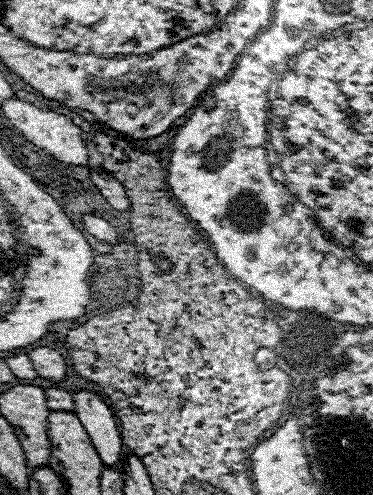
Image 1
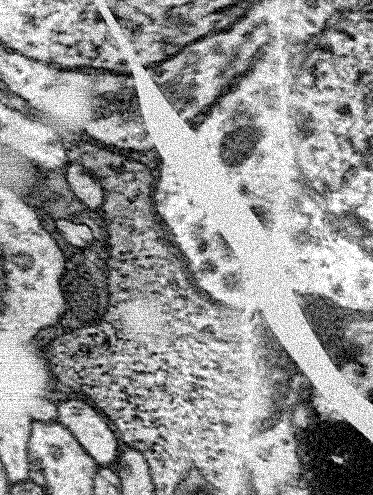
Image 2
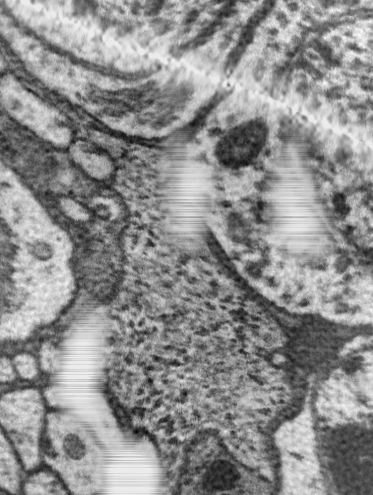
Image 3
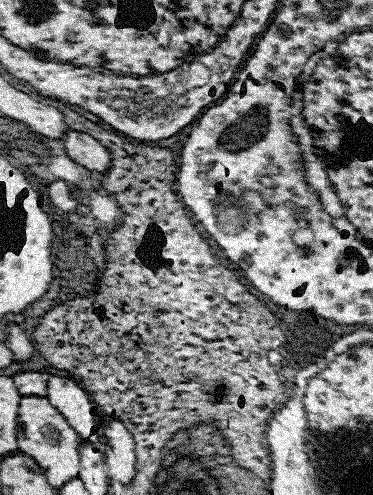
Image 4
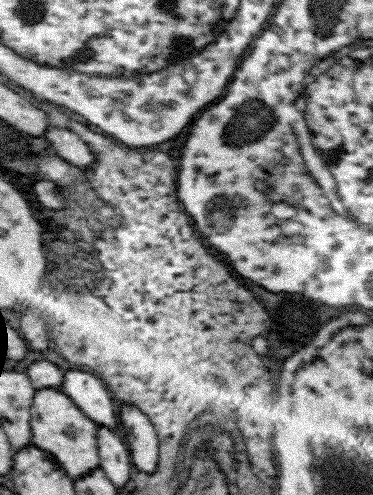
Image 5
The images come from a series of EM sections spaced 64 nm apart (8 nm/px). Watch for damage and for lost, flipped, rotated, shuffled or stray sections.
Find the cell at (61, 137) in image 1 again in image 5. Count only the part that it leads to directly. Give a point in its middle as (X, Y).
(5, 104)

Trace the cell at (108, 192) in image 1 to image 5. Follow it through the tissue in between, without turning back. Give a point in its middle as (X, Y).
(70, 145)

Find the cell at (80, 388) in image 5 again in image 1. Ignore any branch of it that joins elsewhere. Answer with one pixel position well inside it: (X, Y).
(99, 421)

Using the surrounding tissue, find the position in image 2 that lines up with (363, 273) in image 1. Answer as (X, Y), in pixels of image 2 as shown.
(368, 264)

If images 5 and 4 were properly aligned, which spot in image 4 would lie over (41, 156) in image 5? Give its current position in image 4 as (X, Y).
(49, 154)

